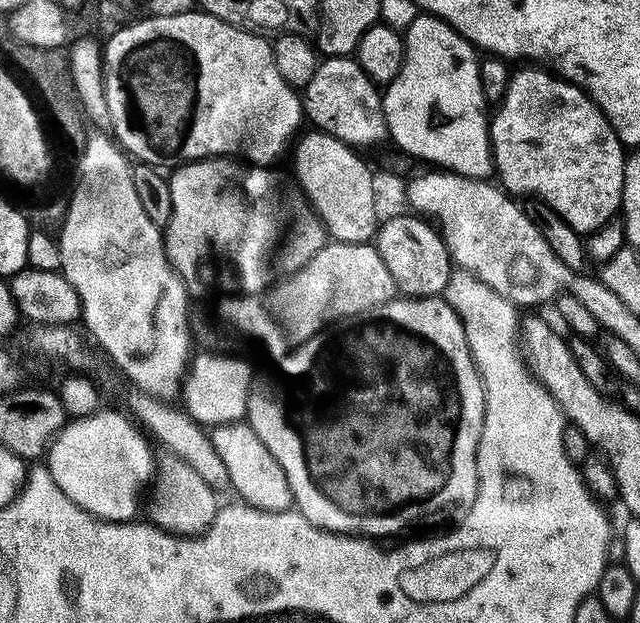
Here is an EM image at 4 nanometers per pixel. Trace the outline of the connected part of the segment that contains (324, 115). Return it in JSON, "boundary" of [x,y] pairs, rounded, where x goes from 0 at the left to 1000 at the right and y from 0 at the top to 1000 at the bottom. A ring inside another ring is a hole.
{"boundary":[[[508,91],[484,135],[472,141],[472,169],[477,191],[483,197],[488,194],[492,207],[534,225],[542,234],[588,234],[598,222],[608,220],[595,140],[572,122],[555,91]]]}

